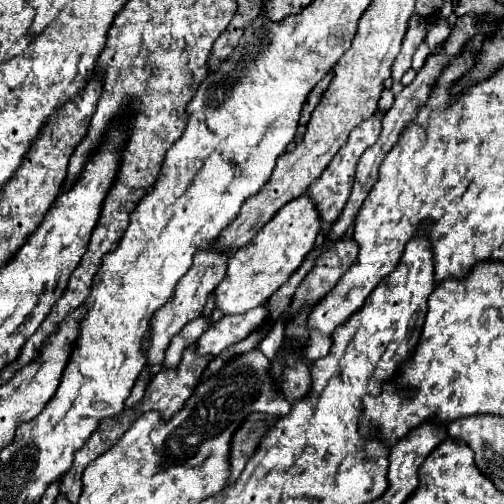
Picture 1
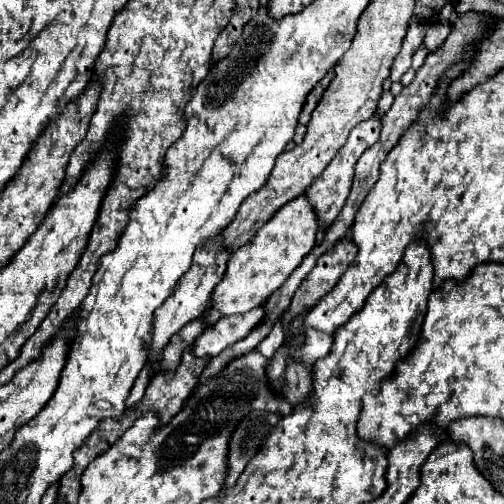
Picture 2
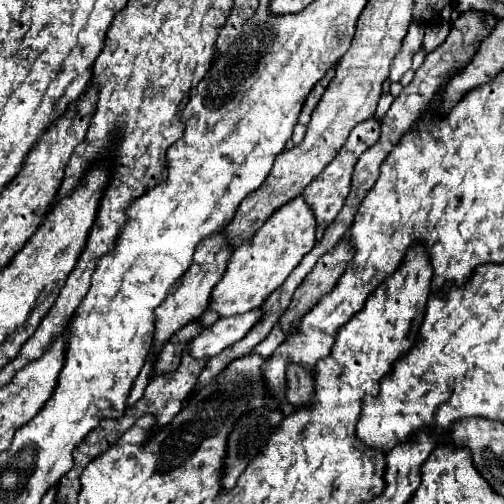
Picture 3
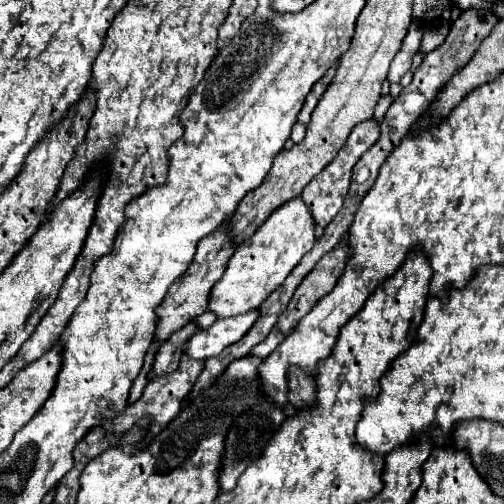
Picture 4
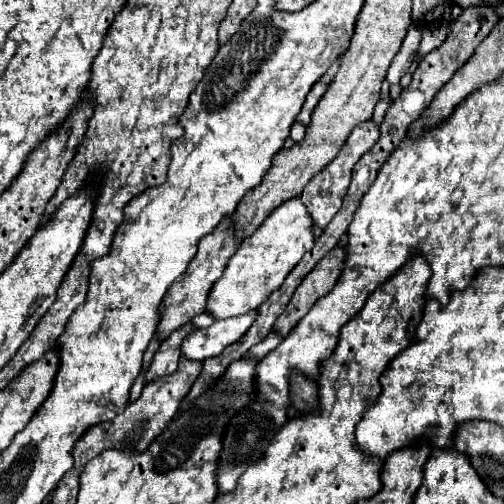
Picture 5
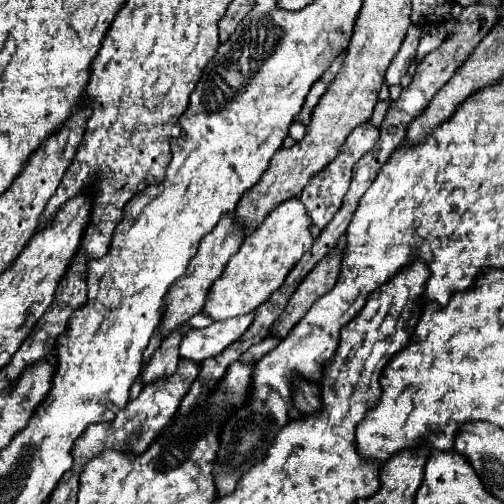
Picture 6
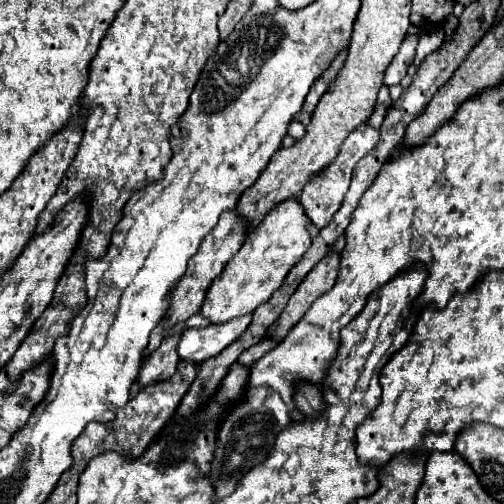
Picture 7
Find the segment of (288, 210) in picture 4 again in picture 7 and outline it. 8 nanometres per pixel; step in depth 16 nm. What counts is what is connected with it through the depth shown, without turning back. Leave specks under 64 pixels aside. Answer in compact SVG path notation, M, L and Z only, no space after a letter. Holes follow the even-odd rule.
M284 200L268 216L262 224L250 232L240 252L230 258L222 274L212 282L206 292L204 304L200 308L200 316L210 320L210 324L222 324L226 320L252 314L260 304L264 304L274 290L278 290L290 272L290 268L302 258L302 254L310 248L310 234L306 230L308 218L298 200Z

